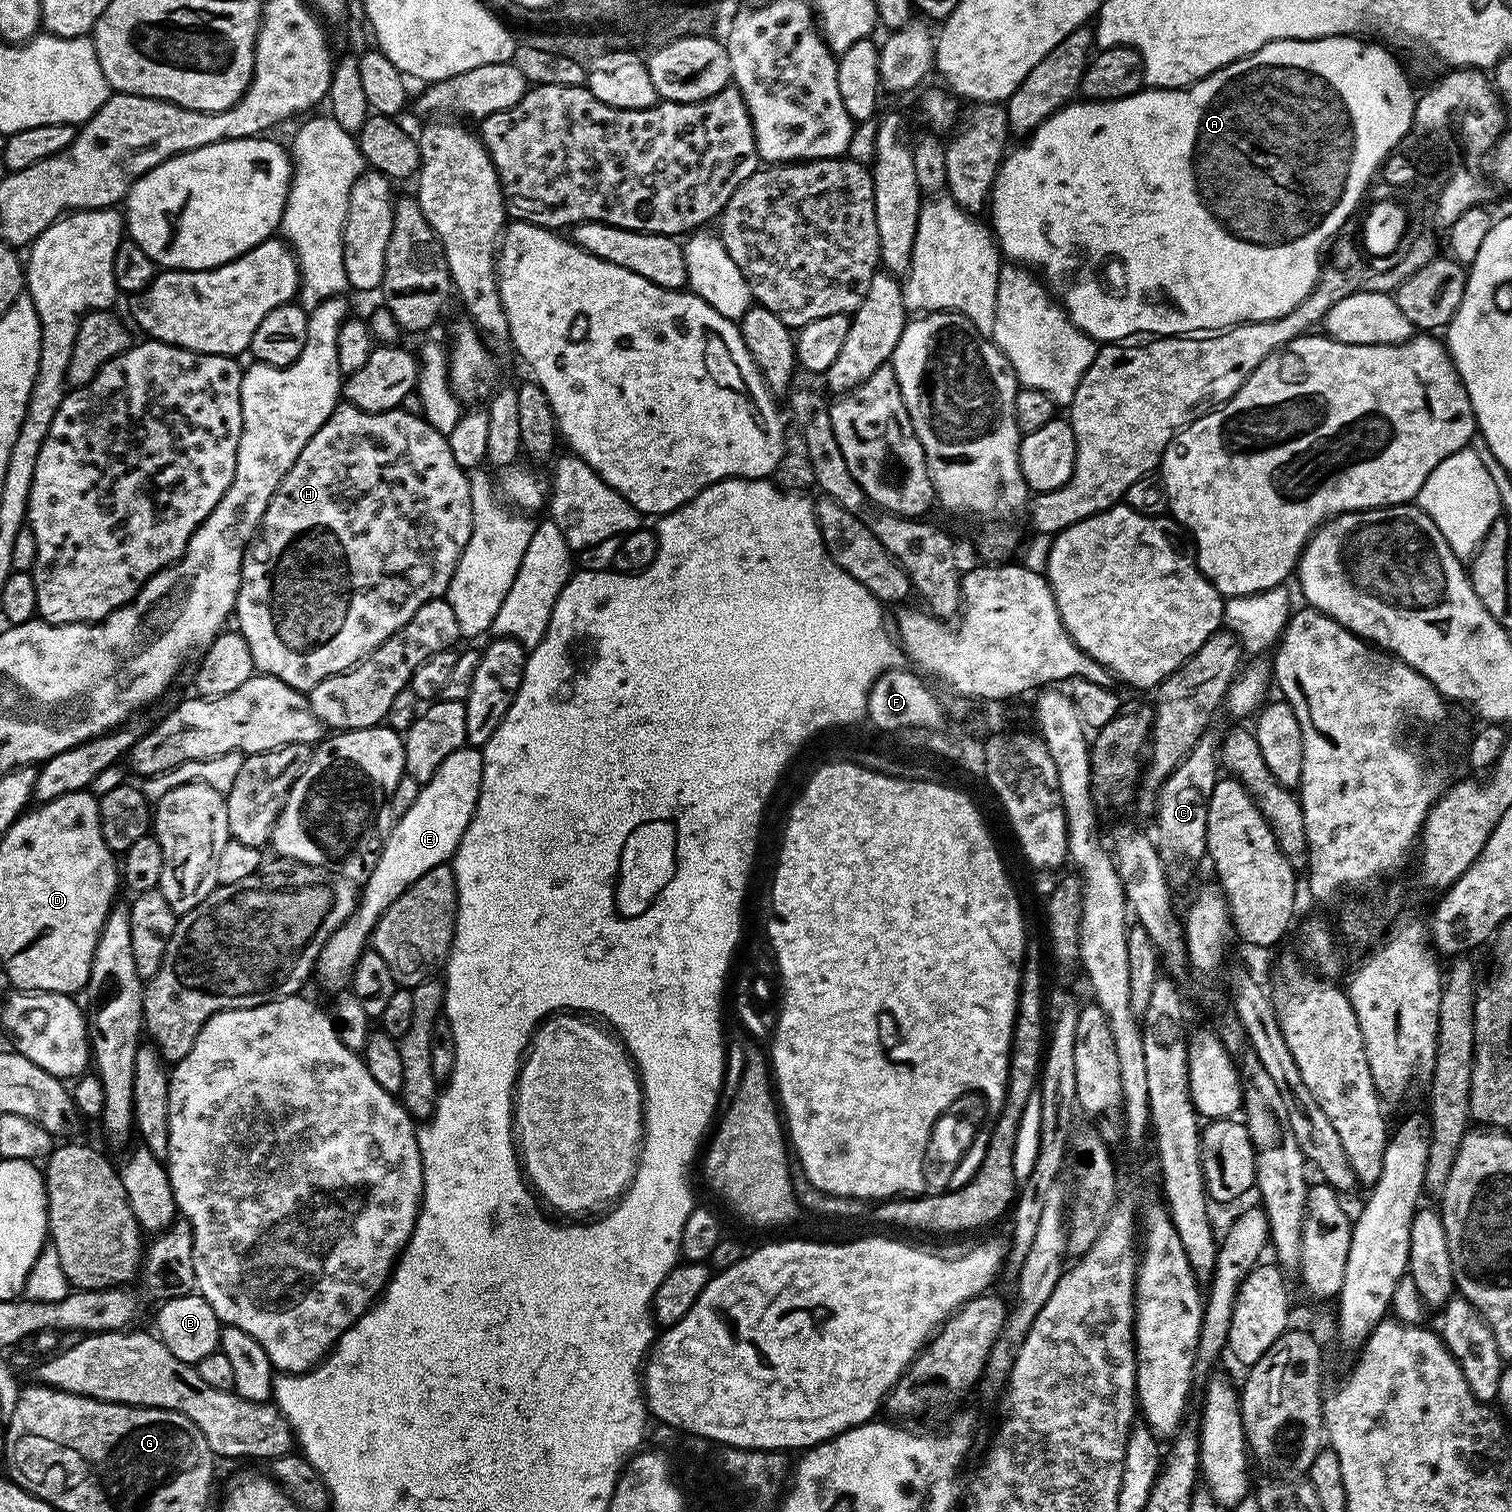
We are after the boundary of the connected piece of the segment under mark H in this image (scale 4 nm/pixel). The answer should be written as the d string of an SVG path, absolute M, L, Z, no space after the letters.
M347 402L337 403L328 421L309 438L302 450L302 454L298 454L294 466L290 466L290 470L282 478L278 490L274 490L274 494L266 506L266 514L262 514L256 535L252 537L251 542L248 543L247 550L244 551L242 566L240 567L240 589L238 590L236 611L234 613L234 620L240 623L237 624L239 632L244 635L246 642L250 642L250 658L254 658L254 666L257 673L278 678L282 682L286 682L286 686L294 686L298 691L306 694L314 686L318 686L318 682L322 682L339 672L345 672L347 668L353 668L361 660L366 659L375 648L382 646L382 642L386 642L386 638L390 638L390 634L394 634L402 626L406 626L406 622L410 622L410 618L414 618L414 614L418 614L418 609L426 606L426 602L441 599L447 593L450 586L450 578L458 566L462 550L466 550L466 542L470 542L470 534L472 533L472 507L470 506L470 486L468 485L470 476L465 469L458 466L458 462L454 462L454 454L450 454L447 436L438 434L438 430L434 430L434 426L430 426L424 421L423 415L417 414L415 411L413 411L414 413L404 411L403 407L399 407L392 408L388 412L367 412L366 410L358 410L353 404Z

